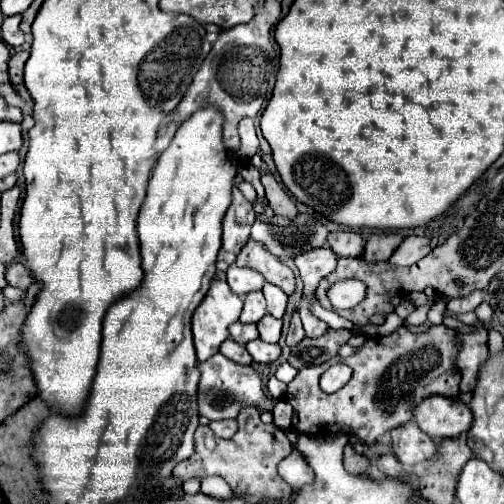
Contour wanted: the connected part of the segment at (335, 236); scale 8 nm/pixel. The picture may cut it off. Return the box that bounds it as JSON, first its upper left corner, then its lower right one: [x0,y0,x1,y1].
[327,231,365,257]

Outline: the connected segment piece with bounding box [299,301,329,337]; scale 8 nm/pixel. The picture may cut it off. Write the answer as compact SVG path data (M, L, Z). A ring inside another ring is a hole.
M301 301L299 303L299 313L301 313L303 329L305 329L307 337L319 337L319 335L323 335L329 329L329 325L325 321L321 321L321 319L317 319L317 317L311 315L307 301Z

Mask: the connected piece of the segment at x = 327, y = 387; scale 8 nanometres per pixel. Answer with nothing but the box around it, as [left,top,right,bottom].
[320,364,352,393]

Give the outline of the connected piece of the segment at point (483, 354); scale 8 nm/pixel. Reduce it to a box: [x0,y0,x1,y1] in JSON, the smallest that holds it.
[455,327,489,391]

